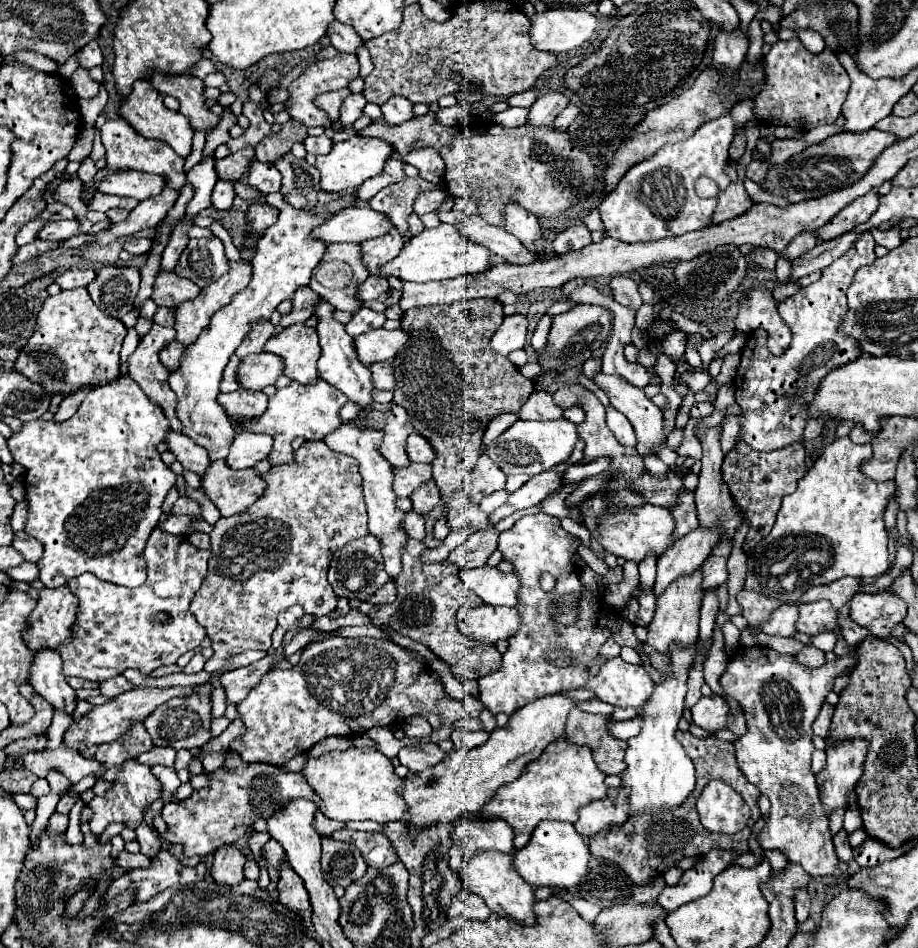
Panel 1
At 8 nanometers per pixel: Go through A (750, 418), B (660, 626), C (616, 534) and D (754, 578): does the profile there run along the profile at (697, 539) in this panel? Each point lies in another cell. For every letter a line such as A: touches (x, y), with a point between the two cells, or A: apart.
A: apart
B: touches (677, 580)
C: touches (667, 549)
D: apart

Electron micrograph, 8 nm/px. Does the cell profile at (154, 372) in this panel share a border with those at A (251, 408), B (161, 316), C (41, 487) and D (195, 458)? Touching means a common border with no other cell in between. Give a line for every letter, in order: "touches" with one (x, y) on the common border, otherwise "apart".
A: apart
B: touches (163, 325)
C: touches (150, 399)
D: touches (175, 431)

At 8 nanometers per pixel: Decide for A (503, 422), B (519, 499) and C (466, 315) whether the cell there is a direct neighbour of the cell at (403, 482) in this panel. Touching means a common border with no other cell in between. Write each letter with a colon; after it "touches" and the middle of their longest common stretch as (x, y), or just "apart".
A: apart
B: apart
C: touches (431, 471)

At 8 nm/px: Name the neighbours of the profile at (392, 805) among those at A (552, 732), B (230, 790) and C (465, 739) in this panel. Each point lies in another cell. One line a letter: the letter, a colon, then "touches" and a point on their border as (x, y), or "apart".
A: touches (403, 799)
B: touches (310, 787)
C: apart

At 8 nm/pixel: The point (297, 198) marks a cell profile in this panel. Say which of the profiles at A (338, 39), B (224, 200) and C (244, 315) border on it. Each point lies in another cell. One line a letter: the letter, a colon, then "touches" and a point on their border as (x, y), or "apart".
A: apart
B: apart
C: touches (290, 204)

